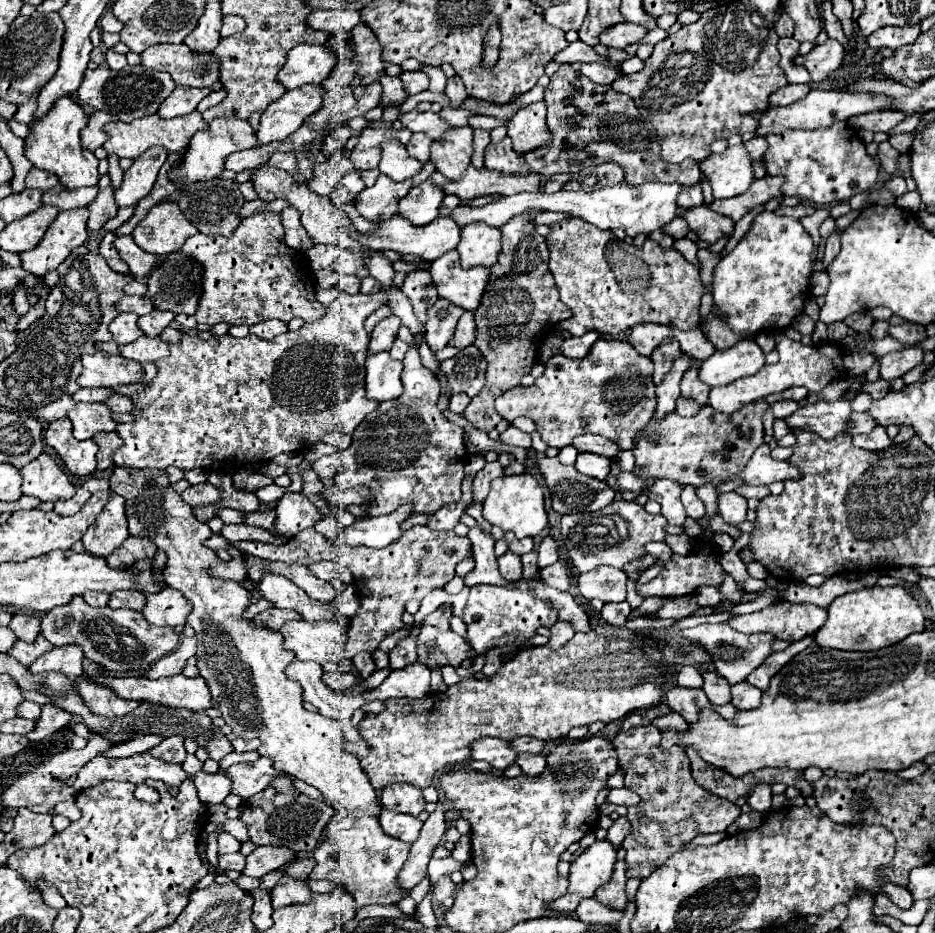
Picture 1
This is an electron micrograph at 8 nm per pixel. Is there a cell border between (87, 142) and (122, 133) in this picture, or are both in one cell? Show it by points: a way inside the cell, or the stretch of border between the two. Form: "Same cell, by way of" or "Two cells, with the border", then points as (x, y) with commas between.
Two cells, with the border (102, 147), (102, 144), (104, 144), (104, 142), (107, 140), (107, 134), (103, 131), (104, 124), (106, 124), (106, 122), (117, 121)

